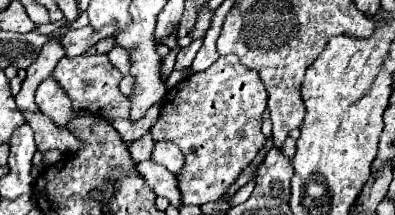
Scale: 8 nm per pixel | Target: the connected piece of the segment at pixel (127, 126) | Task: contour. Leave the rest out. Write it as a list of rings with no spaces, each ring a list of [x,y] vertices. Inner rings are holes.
[[[154,104],[152,108],[148,108],[148,112],[140,120],[130,120],[130,118],[114,120],[114,128],[118,130],[124,142],[130,142],[148,134],[152,130],[152,124],[156,124],[156,120],[160,120],[160,104]]]

